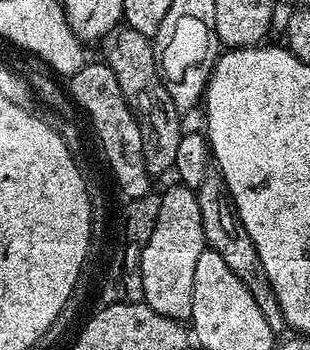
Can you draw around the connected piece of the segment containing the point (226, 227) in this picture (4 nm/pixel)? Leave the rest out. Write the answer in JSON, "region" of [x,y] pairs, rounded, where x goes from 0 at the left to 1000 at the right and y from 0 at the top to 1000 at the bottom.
{"region":[[[668,520],[635,540],[635,554],[668,711],[710,726],[710,737],[735,749],[735,766],[787,806],[787,817],[800,817],[813,851],[826,860],[826,874],[839,874],[839,897],[852,897],[852,920],[865,920],[877,946],[890,954],[919,951],[926,946],[923,911],[903,880],[903,863],[890,857],[890,829],[877,829],[877,806],[865,806],[865,783],[852,774],[852,749],[839,749],[826,691],[800,680],[800,657],[774,649],[761,626],[739,549],[723,543],[713,523]]]}

